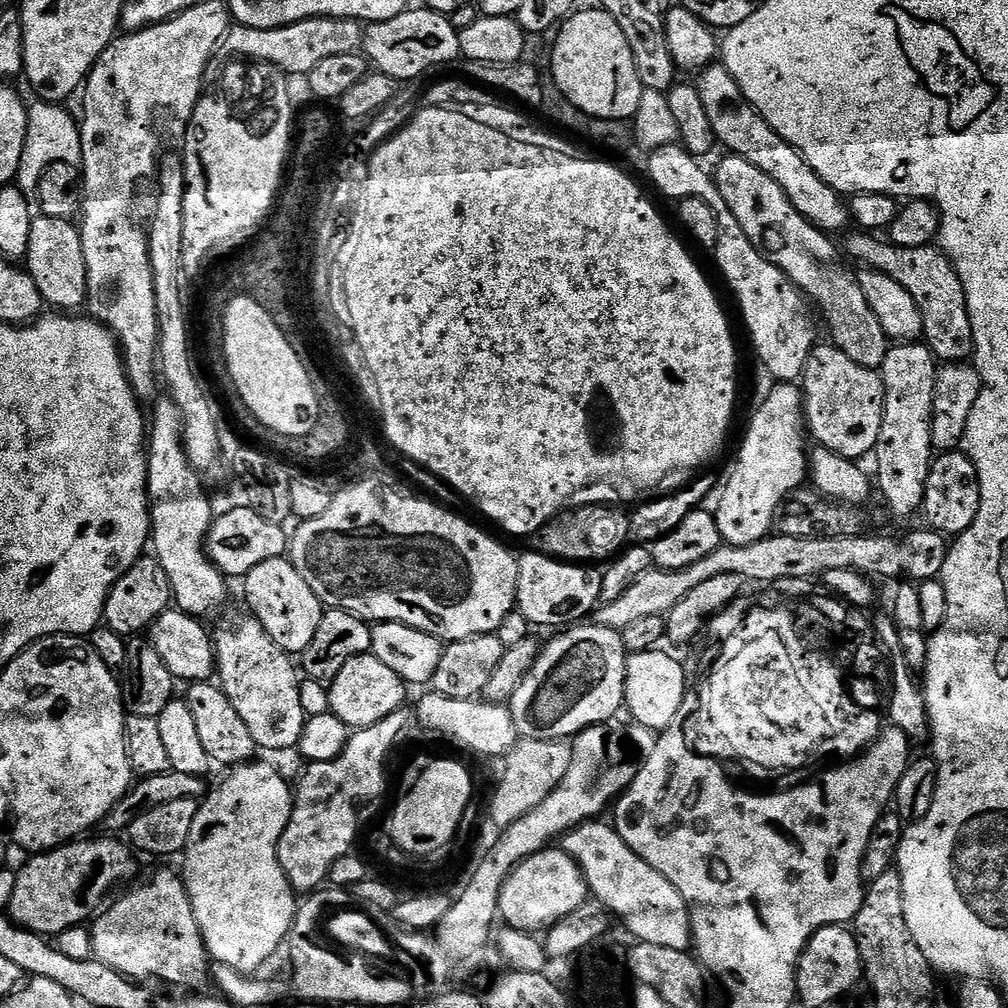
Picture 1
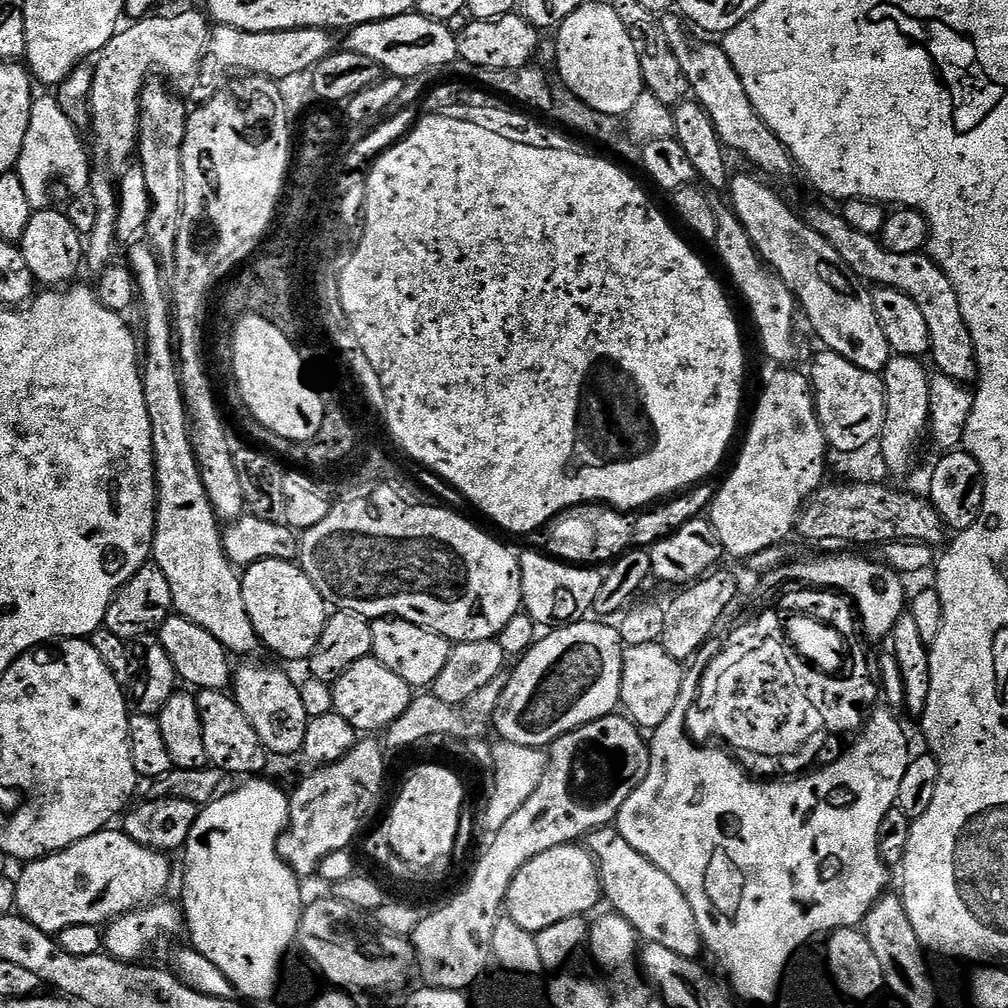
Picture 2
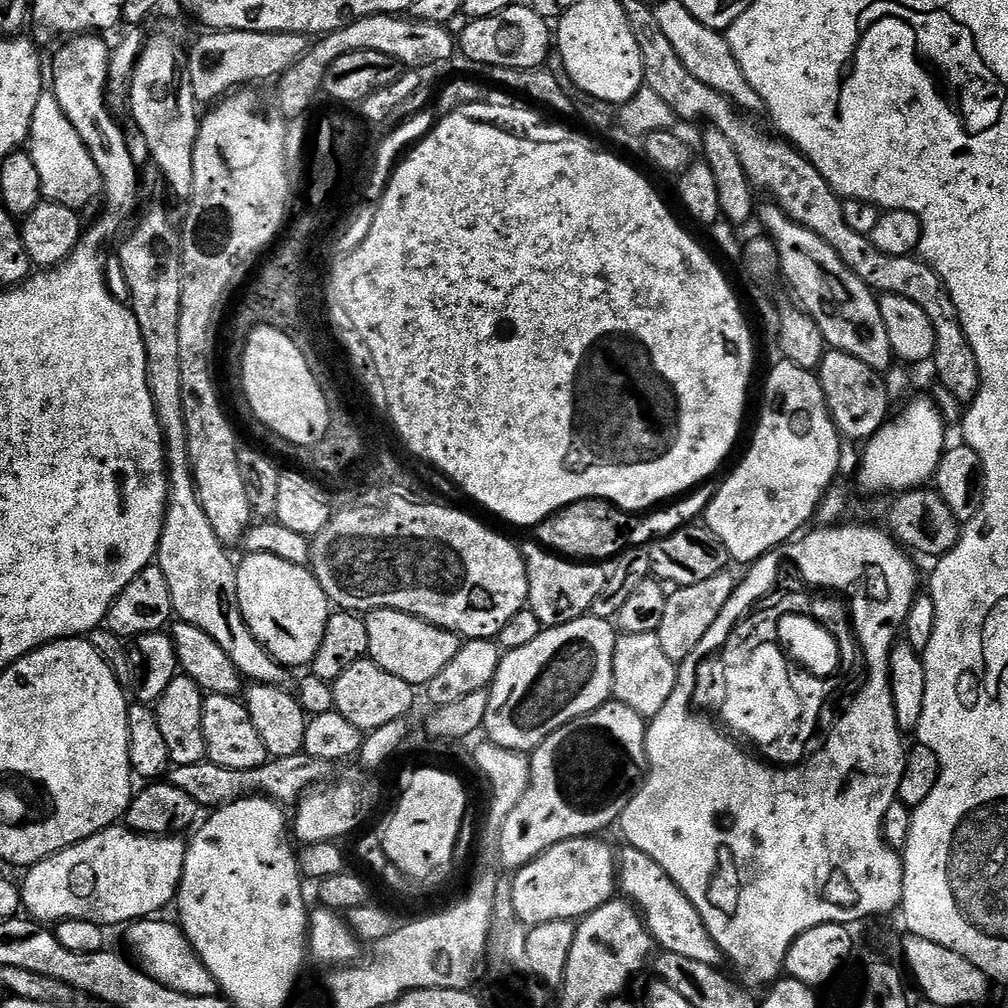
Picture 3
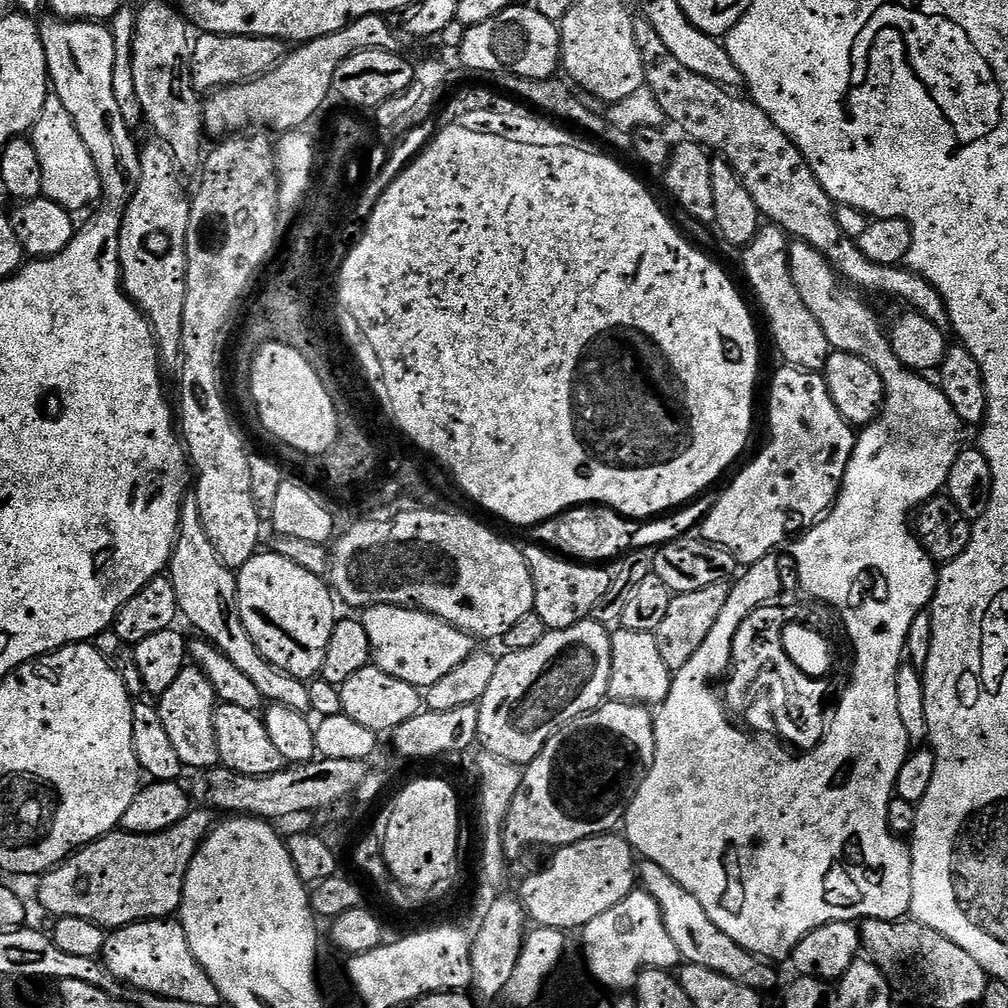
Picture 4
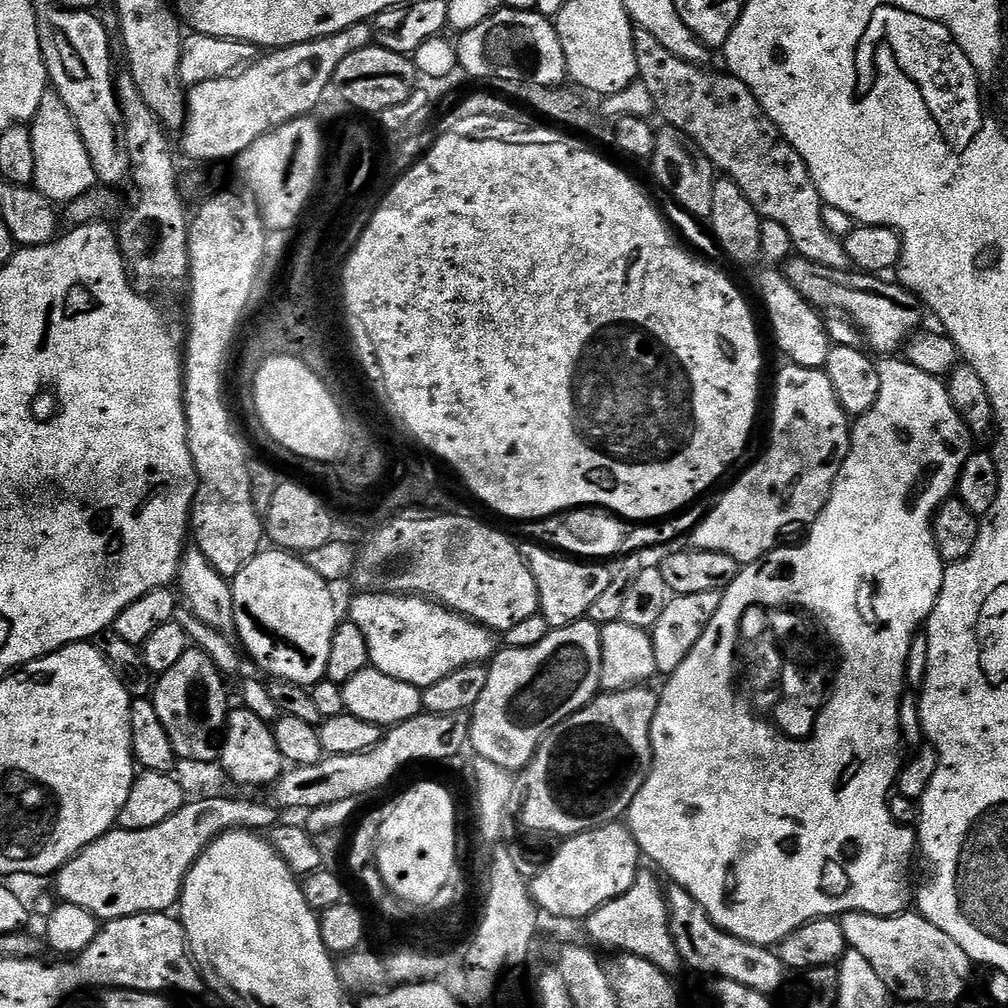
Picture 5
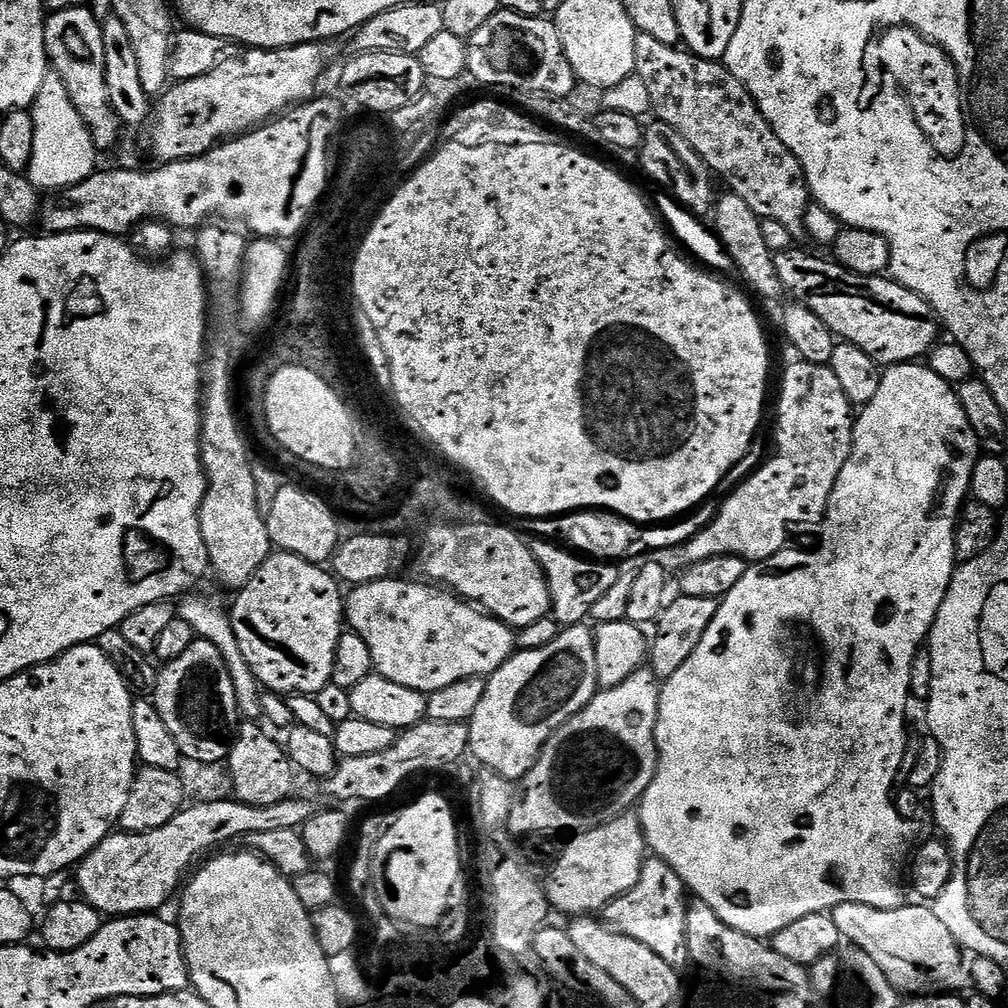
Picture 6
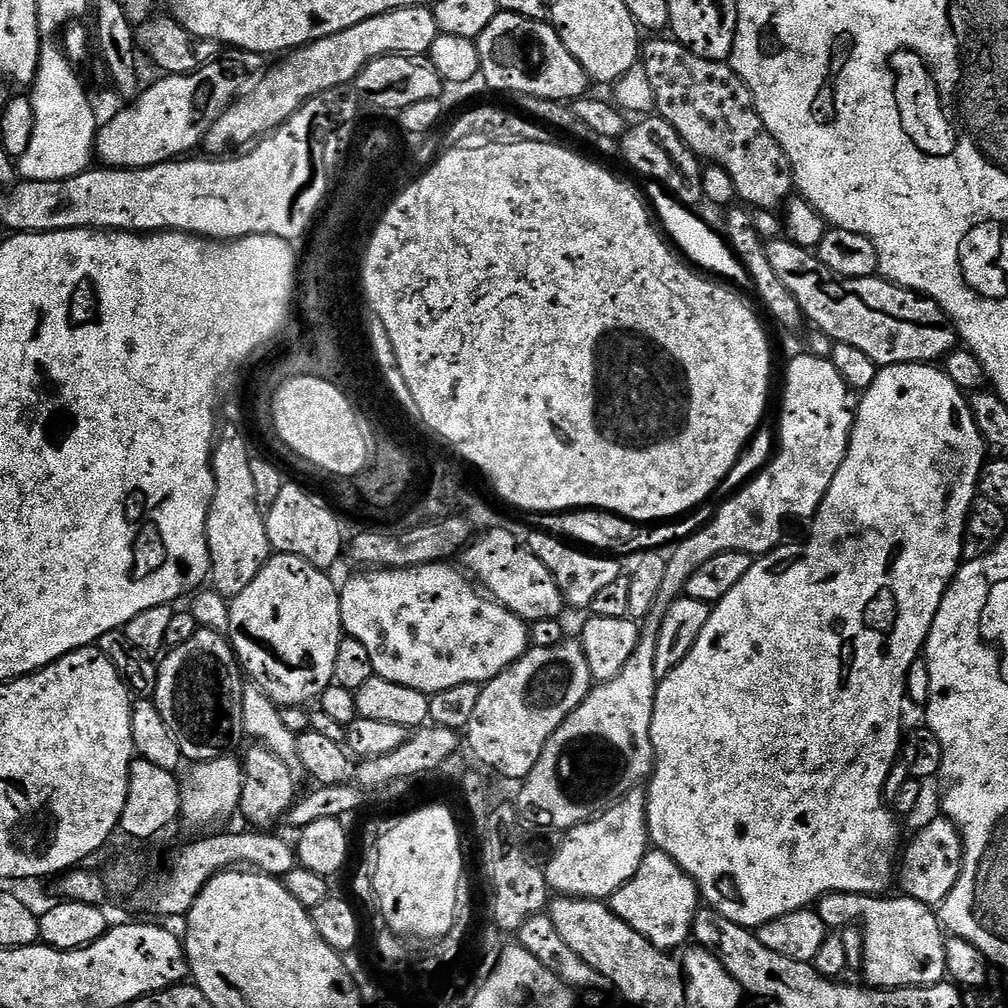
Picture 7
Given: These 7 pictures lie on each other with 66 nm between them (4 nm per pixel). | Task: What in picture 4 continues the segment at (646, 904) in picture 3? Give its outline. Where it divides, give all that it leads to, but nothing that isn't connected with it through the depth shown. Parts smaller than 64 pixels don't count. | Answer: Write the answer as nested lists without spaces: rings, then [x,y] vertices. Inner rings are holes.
[[[644,860],[638,868],[638,880],[643,891],[649,892],[660,907],[666,934],[670,936],[674,946],[678,946],[681,961],[706,966],[718,974],[726,974],[726,978],[734,978],[757,990],[775,986],[776,972],[768,965],[771,963],[745,952],[730,938],[726,938],[726,934],[722,934],[722,930],[718,930],[718,926],[710,922],[710,914],[702,910],[698,898],[694,898],[694,894],[678,886],[678,882],[674,882],[674,878],[670,878],[670,874],[662,870],[662,866],[658,866],[653,860]]]

